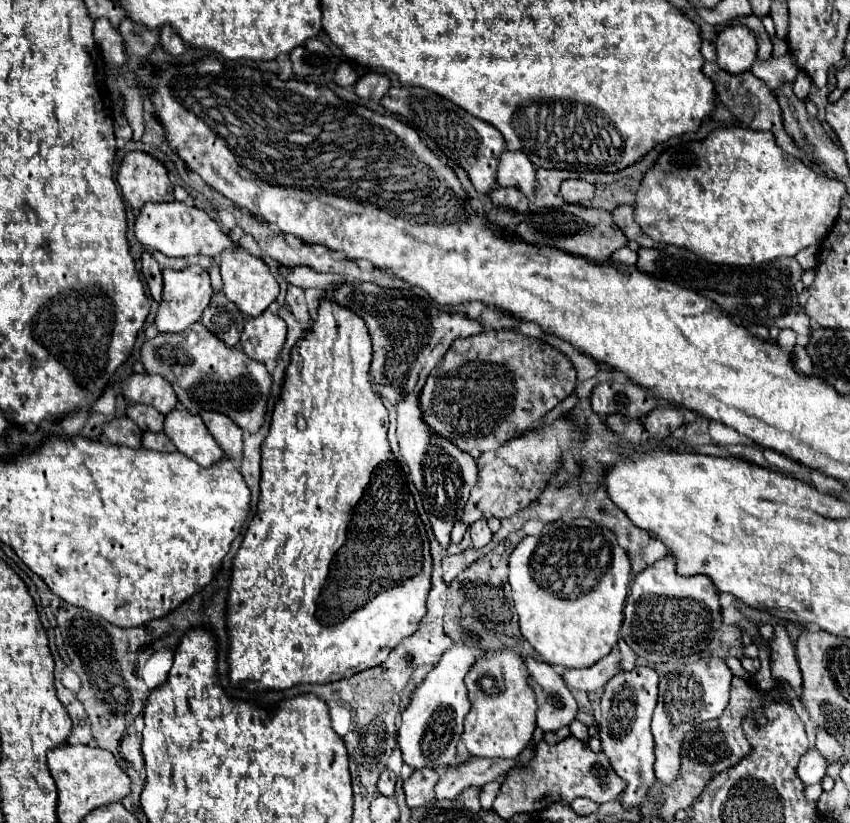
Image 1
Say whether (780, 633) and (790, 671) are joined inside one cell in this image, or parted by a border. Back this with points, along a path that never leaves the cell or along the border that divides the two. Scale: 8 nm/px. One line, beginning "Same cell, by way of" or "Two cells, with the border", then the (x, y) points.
Same cell, by way of (782, 652)

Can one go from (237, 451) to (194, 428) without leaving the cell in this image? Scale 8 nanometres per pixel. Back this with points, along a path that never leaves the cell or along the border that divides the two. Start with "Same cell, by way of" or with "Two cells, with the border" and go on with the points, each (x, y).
Two cells, with the border (199, 414), (209, 433), (213, 435), (215, 441), (224, 449), (224, 454), (227, 454), (228, 458)

